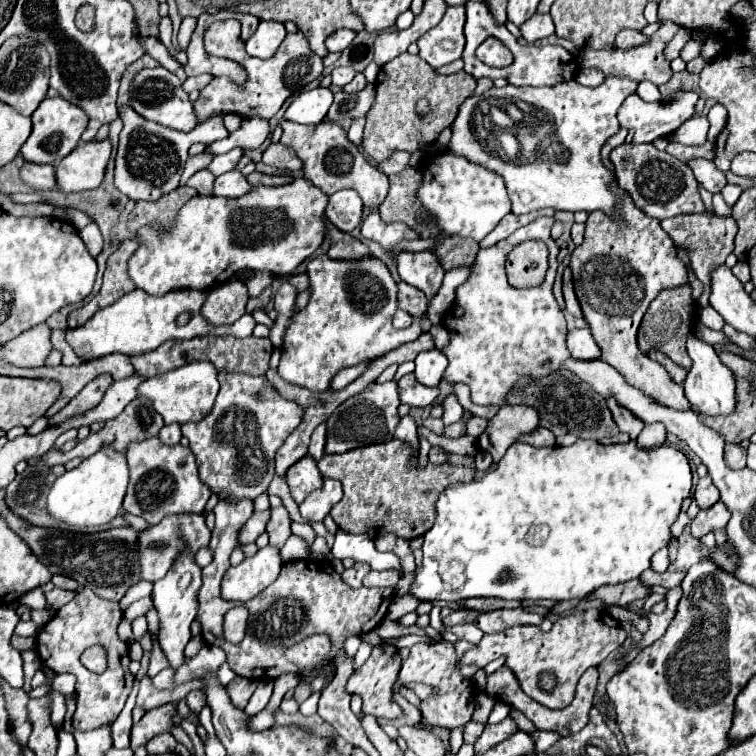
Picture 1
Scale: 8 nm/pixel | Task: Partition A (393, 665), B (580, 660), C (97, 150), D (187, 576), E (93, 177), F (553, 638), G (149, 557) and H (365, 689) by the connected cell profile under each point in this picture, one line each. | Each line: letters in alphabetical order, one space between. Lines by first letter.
A H
B F
C E
D
G

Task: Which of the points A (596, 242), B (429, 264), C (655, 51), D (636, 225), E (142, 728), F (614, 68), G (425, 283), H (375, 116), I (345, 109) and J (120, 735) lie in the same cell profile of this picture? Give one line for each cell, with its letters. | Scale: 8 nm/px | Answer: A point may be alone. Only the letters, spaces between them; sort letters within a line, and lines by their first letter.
A D
B G
C F
E
H
I
J

